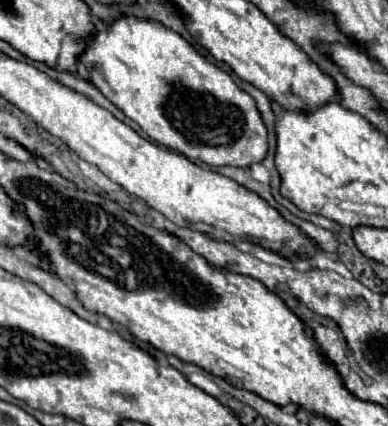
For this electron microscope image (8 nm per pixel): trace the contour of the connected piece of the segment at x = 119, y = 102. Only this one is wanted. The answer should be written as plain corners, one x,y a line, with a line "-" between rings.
121,17
97,31
97,35
89,41
87,51
81,55
81,63
89,71
91,83
159,145
179,151
191,161
199,159
211,167
229,165
245,169
267,157
267,129
255,99
239,89
225,71
199,55
179,33
155,21

